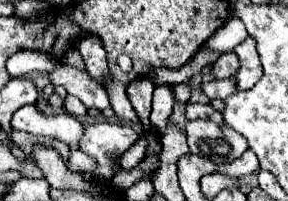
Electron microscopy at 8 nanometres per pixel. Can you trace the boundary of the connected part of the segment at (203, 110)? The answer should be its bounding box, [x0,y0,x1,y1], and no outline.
[187,105,223,123]

